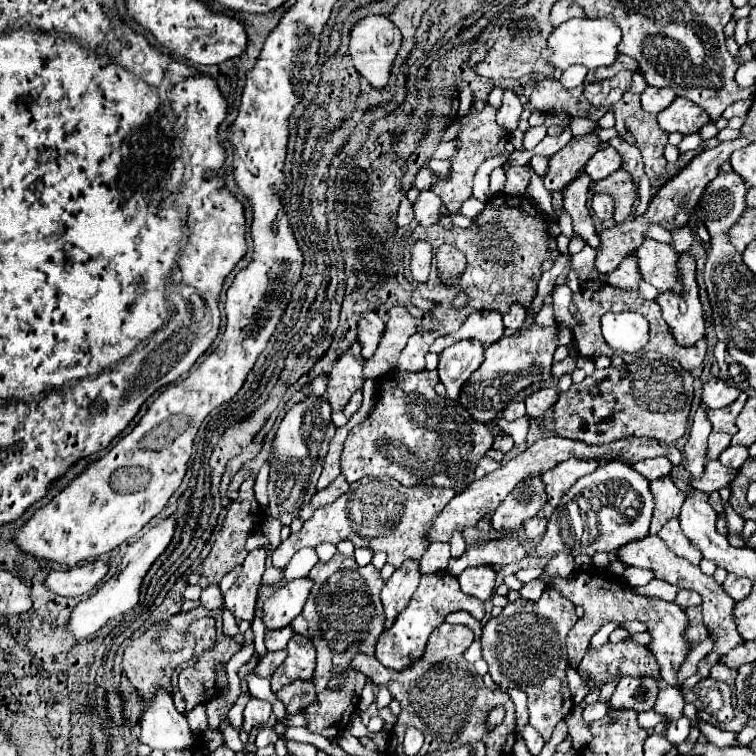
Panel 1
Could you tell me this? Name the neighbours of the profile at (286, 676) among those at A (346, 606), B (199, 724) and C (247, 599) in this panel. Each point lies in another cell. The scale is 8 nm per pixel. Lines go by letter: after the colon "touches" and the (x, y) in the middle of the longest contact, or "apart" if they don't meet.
A: touches (315, 658)
B: apart
C: apart

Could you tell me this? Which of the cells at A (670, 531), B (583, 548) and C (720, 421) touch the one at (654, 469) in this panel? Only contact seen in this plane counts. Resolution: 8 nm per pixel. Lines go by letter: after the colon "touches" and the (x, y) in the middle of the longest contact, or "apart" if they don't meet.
A: apart
B: touches (640, 473)
C: apart

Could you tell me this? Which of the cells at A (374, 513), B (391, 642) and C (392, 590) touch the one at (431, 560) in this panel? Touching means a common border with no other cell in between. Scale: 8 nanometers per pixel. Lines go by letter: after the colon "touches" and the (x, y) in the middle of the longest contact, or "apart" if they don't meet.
A: touches (425, 550)
B: touches (434, 572)
C: touches (419, 567)

